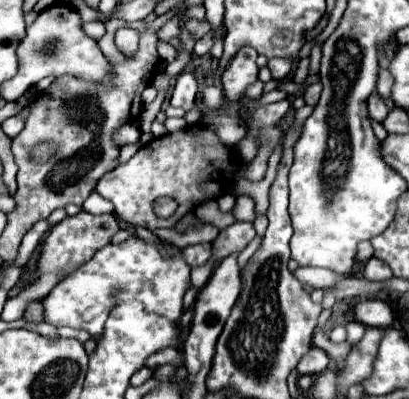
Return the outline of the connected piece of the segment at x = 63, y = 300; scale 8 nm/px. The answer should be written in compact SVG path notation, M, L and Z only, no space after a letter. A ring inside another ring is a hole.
M132 235L124 243L106 245L78 271L60 281L50 295L42 299L44 321L54 327L68 325L74 329L86 329L92 337L100 337L112 307L126 299L140 301L150 307L150 311L176 321L182 315L182 297L188 285L190 265L184 261L180 249L176 255L166 257L160 253L158 243L146 243Z

